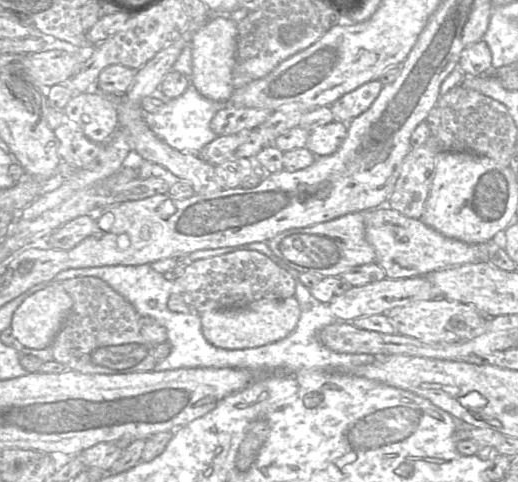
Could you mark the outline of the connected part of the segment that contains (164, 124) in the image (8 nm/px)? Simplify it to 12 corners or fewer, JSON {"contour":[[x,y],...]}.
{"contour":[[191,84],[167,99],[159,113],[142,109],[156,136],[186,154],[198,154],[217,137],[210,127],[225,104]]}

